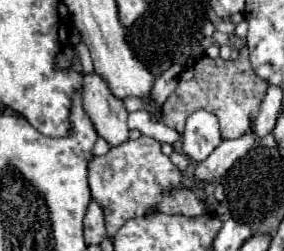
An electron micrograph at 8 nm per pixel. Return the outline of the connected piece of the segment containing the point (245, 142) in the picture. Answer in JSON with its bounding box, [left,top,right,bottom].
[195,131,255,183]

